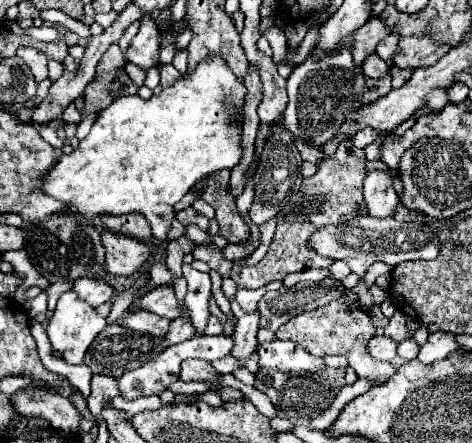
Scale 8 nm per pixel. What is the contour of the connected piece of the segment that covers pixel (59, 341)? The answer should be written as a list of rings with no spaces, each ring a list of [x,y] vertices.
[[[74,290],[70,292],[64,292],[60,298],[58,298],[58,304],[56,304],[56,310],[54,310],[54,316],[48,320],[48,326],[46,326],[46,332],[48,332],[48,338],[52,342],[52,348],[62,352],[64,354],[64,360],[68,364],[82,364],[84,360],[84,354],[88,350],[88,346],[92,344],[92,340],[106,328],[106,318],[100,318],[96,314],[96,310],[80,300],[76,296]]]

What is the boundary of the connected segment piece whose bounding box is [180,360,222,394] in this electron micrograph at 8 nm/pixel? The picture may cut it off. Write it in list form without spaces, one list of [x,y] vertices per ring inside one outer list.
[[[184,360],[182,372],[180,372],[180,380],[184,380],[184,382],[190,382],[190,380],[210,382],[210,390],[216,394],[220,390],[220,376],[222,374],[216,372],[212,368],[212,364],[206,360]]]

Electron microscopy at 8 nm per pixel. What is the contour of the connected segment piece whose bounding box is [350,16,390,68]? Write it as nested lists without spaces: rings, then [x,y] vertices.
[[[372,16],[362,28],[358,28],[358,30],[352,34],[352,48],[350,48],[350,52],[352,52],[352,58],[354,58],[356,68],[362,66],[364,58],[366,58],[368,54],[372,54],[372,50],[376,48],[376,44],[378,44],[384,36],[388,36],[388,34],[390,34],[390,32],[388,32],[388,28],[384,26],[384,22],[378,20],[378,18],[374,18],[374,16]]]

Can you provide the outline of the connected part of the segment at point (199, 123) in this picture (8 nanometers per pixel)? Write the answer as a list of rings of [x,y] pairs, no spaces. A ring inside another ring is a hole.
[[[208,56],[204,62],[200,62],[196,66],[194,72],[190,74],[184,74],[178,78],[176,84],[164,88],[158,96],[152,96],[150,100],[142,100],[140,96],[120,96],[116,98],[106,110],[100,112],[98,120],[94,122],[92,126],[92,132],[88,134],[88,138],[84,138],[80,142],[80,146],[68,154],[68,156],[62,156],[60,162],[50,168],[50,172],[44,176],[42,180],[42,188],[46,194],[50,194],[52,198],[56,200],[62,200],[66,206],[68,206],[68,212],[82,218],[82,220],[92,220],[96,216],[102,216],[102,214],[112,214],[112,216],[120,216],[120,214],[130,214],[130,212],[140,212],[148,218],[150,226],[152,226],[152,232],[156,238],[166,238],[166,232],[170,228],[170,222],[176,218],[174,216],[174,204],[198,182],[202,180],[204,176],[212,174],[212,172],[218,172],[218,170],[224,170],[224,168],[234,168],[240,158],[242,158],[242,130],[240,130],[240,124],[242,124],[242,108],[244,108],[244,100],[246,100],[246,86],[240,78],[234,76],[234,72],[228,68],[226,60],[222,56]]]

